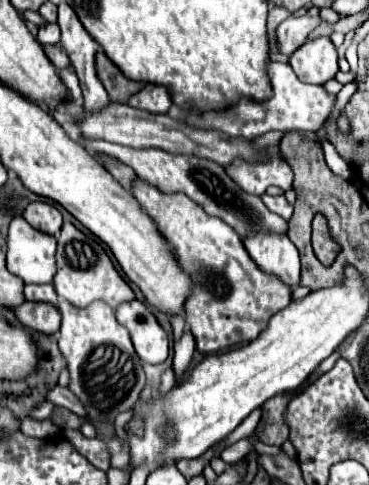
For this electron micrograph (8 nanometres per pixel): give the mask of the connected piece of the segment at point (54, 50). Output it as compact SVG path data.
M59 43L57 45L43 45L43 51L49 57L49 61L55 65L55 69L65 69L69 65L69 57Z

